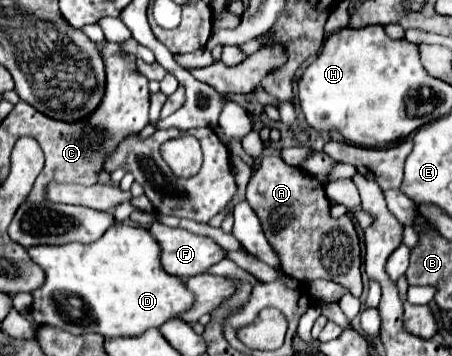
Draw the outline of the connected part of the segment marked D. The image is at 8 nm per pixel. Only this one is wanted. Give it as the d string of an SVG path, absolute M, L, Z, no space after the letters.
M115 224L93 244L63 244L63 246L33 246L27 250L31 260L45 270L45 284L33 292L33 320L63 328L71 334L95 332L103 338L141 336L149 328L161 328L167 320L179 318L193 306L193 294L185 288L183 278L169 276L161 268L161 246L145 226Z

